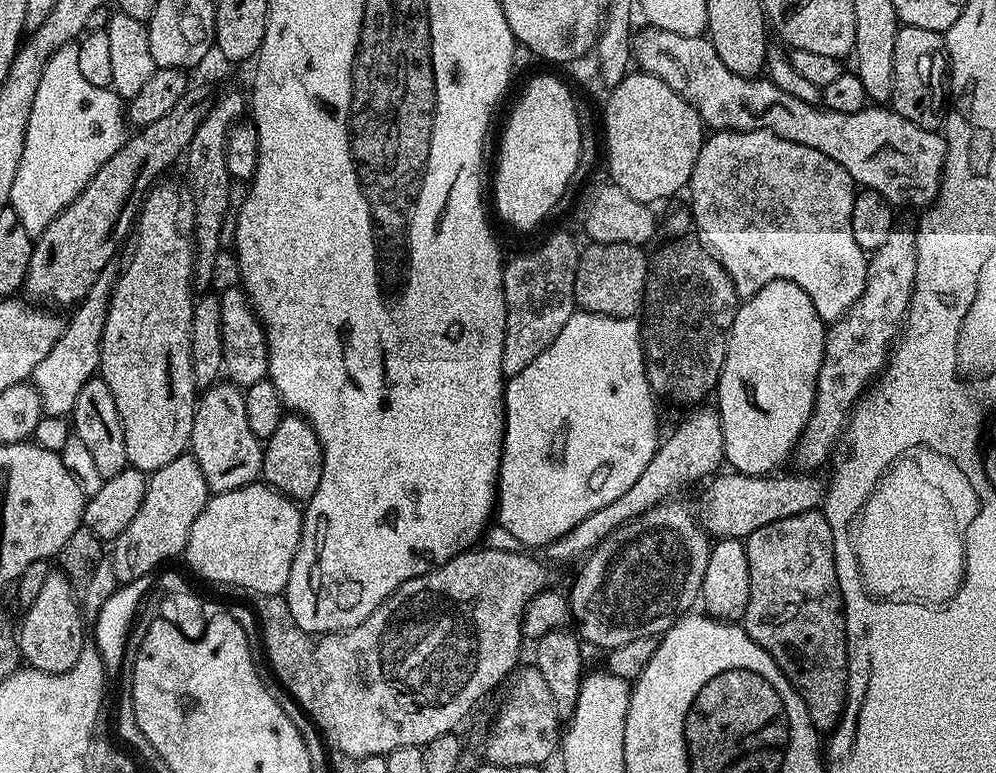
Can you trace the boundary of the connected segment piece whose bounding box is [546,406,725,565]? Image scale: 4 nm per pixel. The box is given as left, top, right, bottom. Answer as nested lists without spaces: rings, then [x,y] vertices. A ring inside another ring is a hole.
[[[700,406],[689,412],[692,413],[669,436],[667,433],[663,437],[650,466],[646,466],[646,470],[638,474],[638,482],[634,482],[634,486],[630,486],[630,490],[626,490],[622,498],[614,498],[610,506],[594,510],[594,514],[590,514],[590,518],[582,518],[582,522],[578,522],[574,530],[562,534],[562,538],[547,544],[546,553],[548,552],[549,556],[547,559],[553,565],[568,564],[571,560],[579,561],[587,557],[588,553],[600,545],[610,533],[618,530],[618,526],[646,514],[646,510],[650,510],[655,504],[662,504],[665,500],[680,494],[687,484],[692,484],[703,476],[711,477],[717,471],[715,468],[725,463],[720,413],[712,406]]]

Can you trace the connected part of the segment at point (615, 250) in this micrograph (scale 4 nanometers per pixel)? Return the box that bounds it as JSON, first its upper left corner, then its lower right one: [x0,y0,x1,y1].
[574,242,650,318]

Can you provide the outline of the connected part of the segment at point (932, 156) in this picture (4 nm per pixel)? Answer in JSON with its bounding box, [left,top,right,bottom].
[634,26,948,209]

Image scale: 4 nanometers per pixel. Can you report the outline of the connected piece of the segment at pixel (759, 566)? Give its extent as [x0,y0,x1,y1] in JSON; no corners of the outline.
[742,511,848,733]

